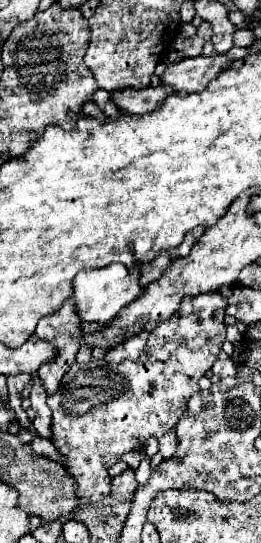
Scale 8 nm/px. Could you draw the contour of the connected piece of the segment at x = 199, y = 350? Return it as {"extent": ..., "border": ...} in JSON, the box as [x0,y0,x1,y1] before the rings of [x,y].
{"extent":[48,292,226,504],"border":[[[204,292],[198,296],[188,296],[180,302],[176,314],[168,320],[160,322],[156,330],[152,330],[144,354],[138,360],[124,360],[116,366],[92,366],[76,364],[64,374],[64,382],[60,382],[60,390],[48,396],[48,406],[52,408],[52,438],[50,442],[56,446],[60,462],[66,466],[68,474],[76,480],[76,498],[86,504],[96,504],[110,494],[112,476],[108,468],[122,460],[128,450],[142,450],[146,440],[152,436],[162,436],[170,432],[180,416],[186,410],[188,398],[196,394],[198,380],[212,368],[222,352],[222,344],[226,340],[224,326],[224,308],[226,298],[220,292]]]}

